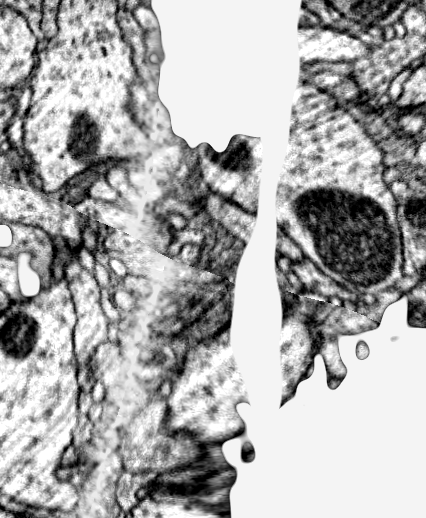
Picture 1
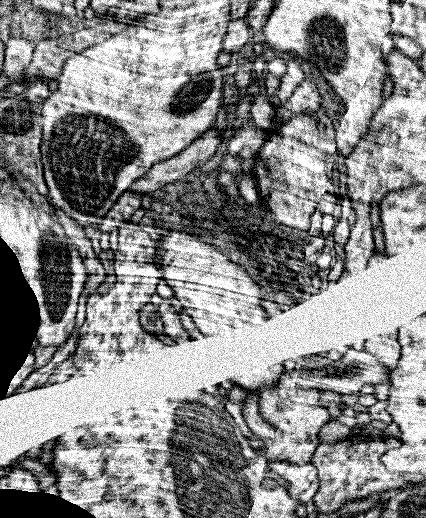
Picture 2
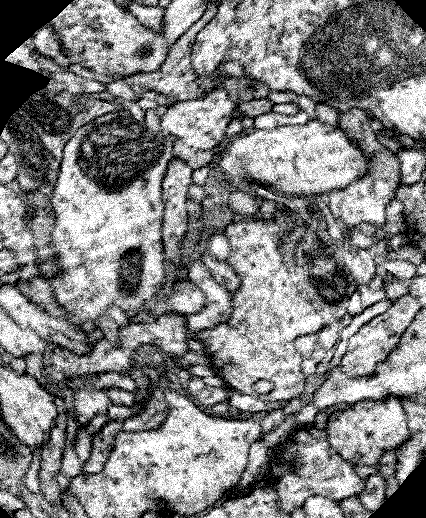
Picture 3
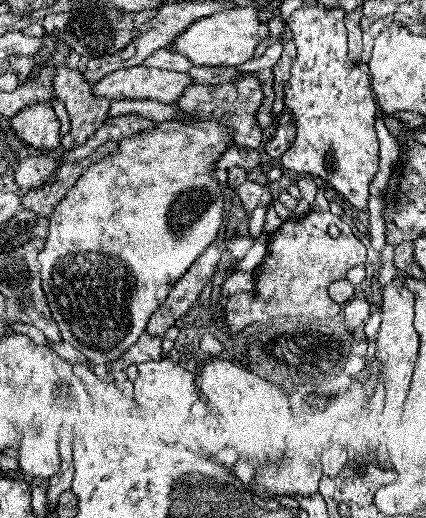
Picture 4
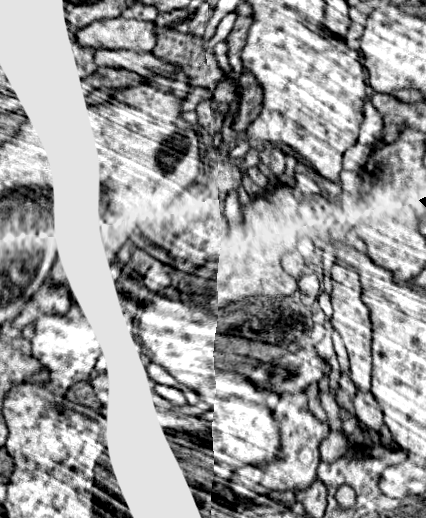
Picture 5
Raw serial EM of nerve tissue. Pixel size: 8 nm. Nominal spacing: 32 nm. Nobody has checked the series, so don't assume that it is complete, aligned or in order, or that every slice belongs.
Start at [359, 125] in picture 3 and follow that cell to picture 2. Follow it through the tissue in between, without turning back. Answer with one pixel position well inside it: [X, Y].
[291, 435]

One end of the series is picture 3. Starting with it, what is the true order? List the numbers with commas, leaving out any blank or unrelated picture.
3, 5, 4, 1, 2

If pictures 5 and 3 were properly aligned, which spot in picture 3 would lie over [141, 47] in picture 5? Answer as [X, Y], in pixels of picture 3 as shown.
[29, 336]

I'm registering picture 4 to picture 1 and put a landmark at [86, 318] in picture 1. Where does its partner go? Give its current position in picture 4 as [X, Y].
[402, 325]

